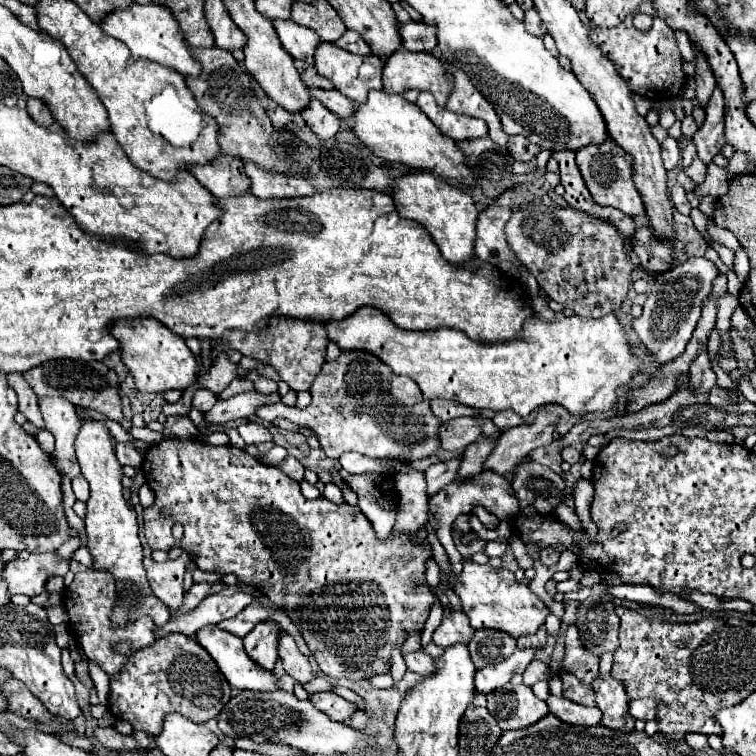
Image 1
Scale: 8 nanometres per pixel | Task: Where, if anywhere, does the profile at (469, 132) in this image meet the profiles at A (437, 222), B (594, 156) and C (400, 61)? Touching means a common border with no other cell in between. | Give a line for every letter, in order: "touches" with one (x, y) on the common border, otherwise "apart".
A: apart
B: apart
C: touches (434, 97)

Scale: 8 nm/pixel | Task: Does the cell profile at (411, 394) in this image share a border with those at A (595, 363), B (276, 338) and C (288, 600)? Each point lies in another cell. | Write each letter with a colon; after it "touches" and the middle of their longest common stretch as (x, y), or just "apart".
A: touches (391, 370)
B: touches (316, 375)
C: apart

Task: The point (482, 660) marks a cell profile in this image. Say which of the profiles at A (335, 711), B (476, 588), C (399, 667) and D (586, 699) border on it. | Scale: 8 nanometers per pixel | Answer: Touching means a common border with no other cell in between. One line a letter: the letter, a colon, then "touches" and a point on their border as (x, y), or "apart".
A: apart
B: touches (499, 631)
C: apart
D: apart

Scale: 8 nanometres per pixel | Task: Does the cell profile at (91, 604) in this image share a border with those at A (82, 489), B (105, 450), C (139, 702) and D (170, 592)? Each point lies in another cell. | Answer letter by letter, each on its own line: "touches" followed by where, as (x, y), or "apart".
A: apart
B: touches (115, 600)
C: touches (143, 646)
D: apart

